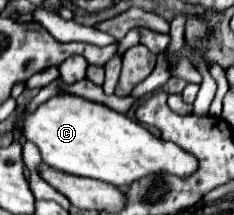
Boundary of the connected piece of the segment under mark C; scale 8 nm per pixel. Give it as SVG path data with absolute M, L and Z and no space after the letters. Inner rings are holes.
M53 96L33 114L21 114L17 124L23 126L23 136L37 144L43 162L59 172L89 176L113 186L131 186L149 174L167 172L177 178L187 178L197 172L197 160L193 154L183 152L177 144L151 134L125 114L81 96Z

